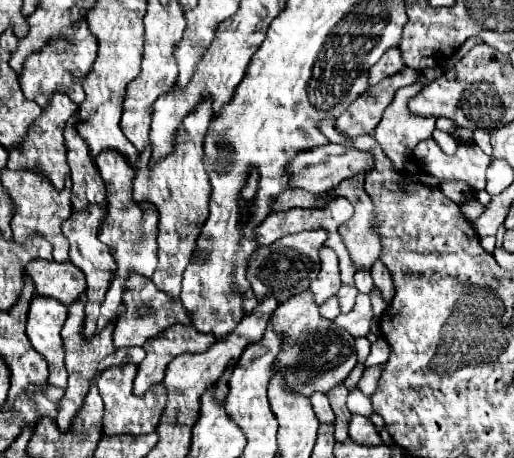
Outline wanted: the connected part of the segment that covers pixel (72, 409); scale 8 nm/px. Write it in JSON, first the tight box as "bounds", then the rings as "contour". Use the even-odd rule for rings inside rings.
{"bounds":[57,296,115,432],"contour":[[[81,296],[75,306],[69,308],[67,312],[67,320],[63,324],[63,330],[61,330],[61,338],[63,338],[63,348],[65,348],[65,366],[67,366],[67,372],[69,372],[69,386],[65,388],[65,394],[63,398],[59,400],[57,404],[57,426],[61,432],[69,432],[71,428],[71,422],[75,418],[75,414],[83,408],[83,402],[85,402],[85,396],[89,392],[89,386],[97,374],[97,366],[99,362],[113,354],[115,352],[115,346],[113,346],[113,326],[105,326],[105,330],[101,330],[99,336],[93,336],[93,342],[81,342],[81,318],[85,318],[85,312],[83,312],[83,306],[85,306],[85,296]]]}

